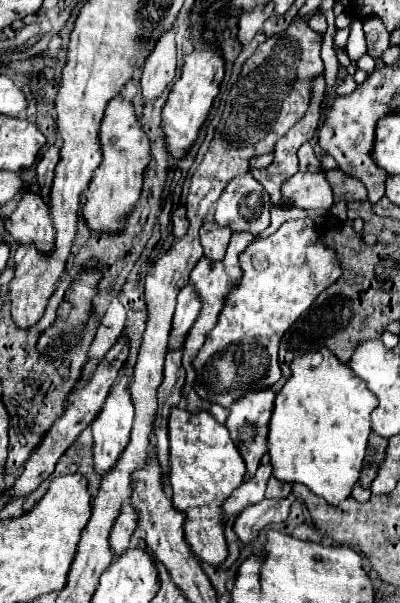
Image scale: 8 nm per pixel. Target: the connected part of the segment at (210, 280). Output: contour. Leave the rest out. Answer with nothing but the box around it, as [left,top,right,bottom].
[182,230,258,412]

